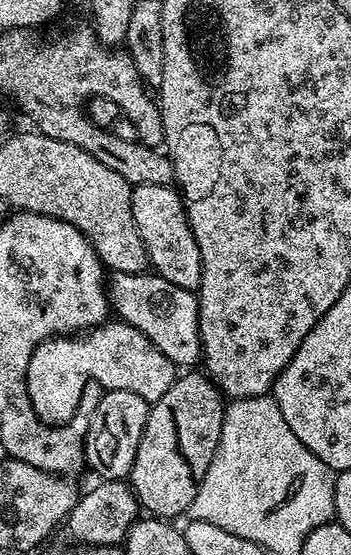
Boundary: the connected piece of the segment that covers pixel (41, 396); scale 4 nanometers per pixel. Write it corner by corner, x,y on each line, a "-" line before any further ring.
123,320
106,322
102,326
82,332
80,335
60,335
49,337
35,346
31,358
27,361
27,387
28,397
32,403
32,411
48,426
62,426
75,415
77,408
77,390
75,384
79,377
91,378
97,381
104,390
120,389
133,391
141,398
153,403
168,387
172,376
173,365
167,357
146,337
141,331

